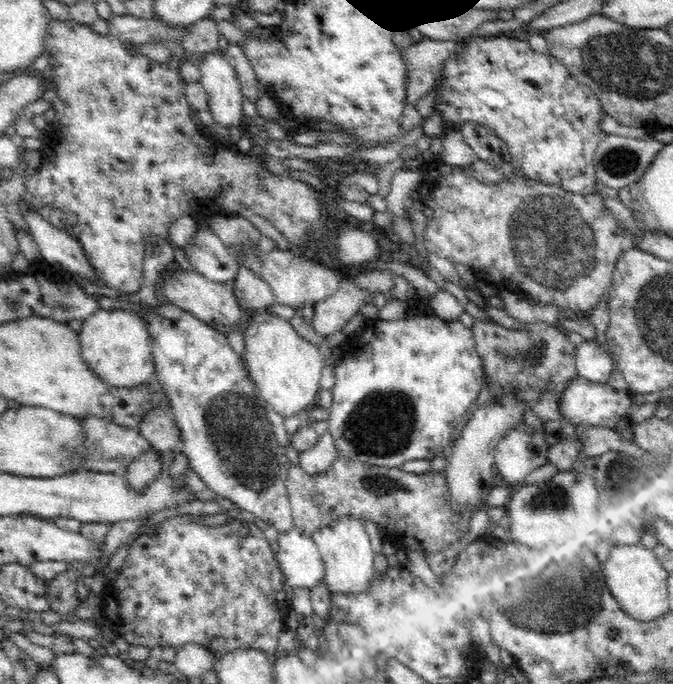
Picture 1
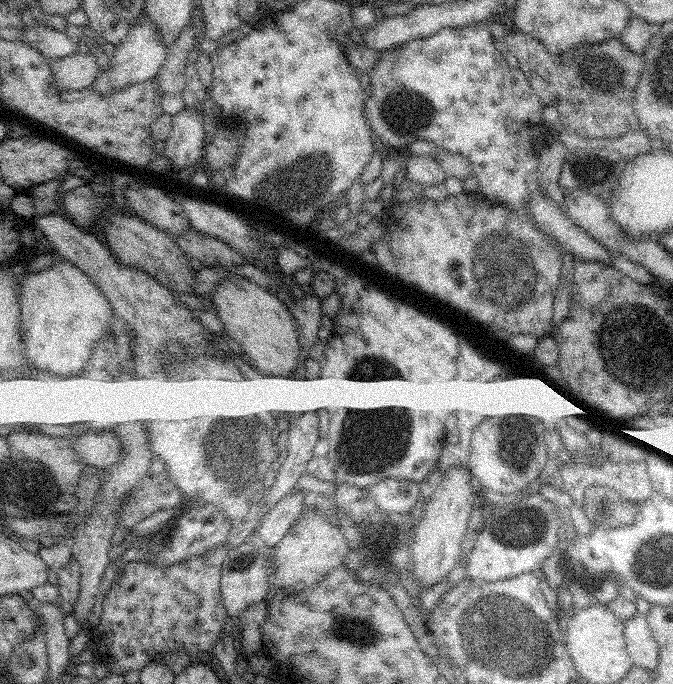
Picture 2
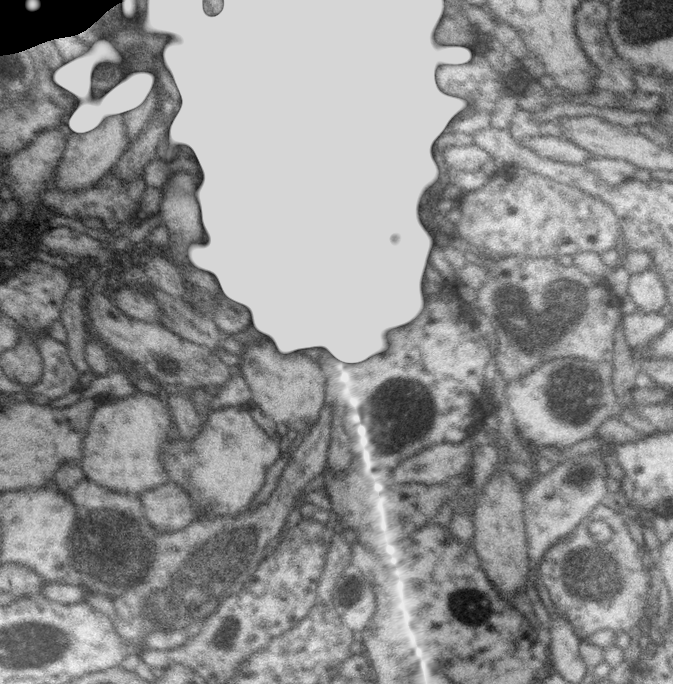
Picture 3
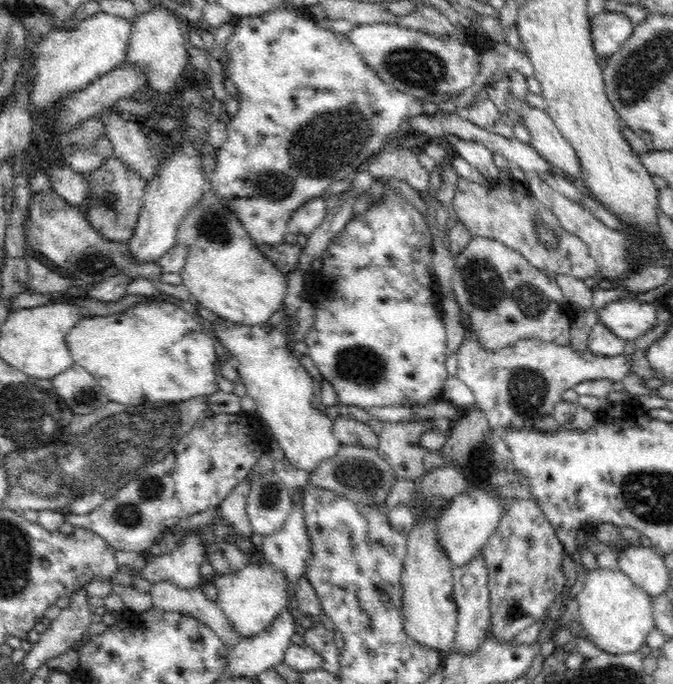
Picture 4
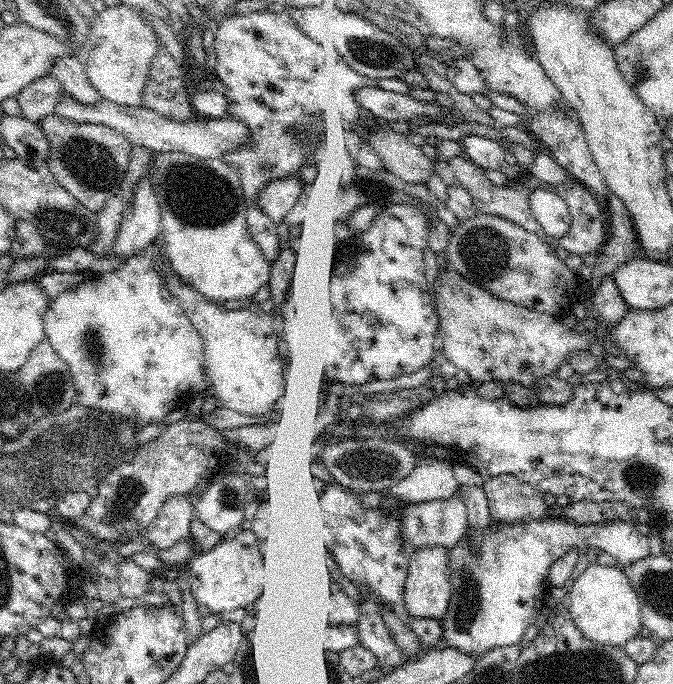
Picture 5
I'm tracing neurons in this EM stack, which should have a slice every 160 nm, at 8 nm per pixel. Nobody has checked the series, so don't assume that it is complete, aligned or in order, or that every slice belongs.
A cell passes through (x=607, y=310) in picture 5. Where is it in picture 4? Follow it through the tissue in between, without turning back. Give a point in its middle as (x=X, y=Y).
(x=602, y=342)

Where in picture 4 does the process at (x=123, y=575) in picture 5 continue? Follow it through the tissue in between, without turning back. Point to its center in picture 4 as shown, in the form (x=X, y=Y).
(x=166, y=597)

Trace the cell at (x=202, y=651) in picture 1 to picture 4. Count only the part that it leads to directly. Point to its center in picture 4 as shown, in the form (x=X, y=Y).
(x=182, y=566)

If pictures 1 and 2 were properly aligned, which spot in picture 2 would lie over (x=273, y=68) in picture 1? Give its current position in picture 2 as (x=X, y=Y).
(x=244, y=88)

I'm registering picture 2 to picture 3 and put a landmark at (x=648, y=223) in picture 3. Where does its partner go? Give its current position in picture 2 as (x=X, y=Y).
(x=585, y=299)

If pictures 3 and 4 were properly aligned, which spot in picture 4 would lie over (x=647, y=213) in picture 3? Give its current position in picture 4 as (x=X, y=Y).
(x=625, y=261)

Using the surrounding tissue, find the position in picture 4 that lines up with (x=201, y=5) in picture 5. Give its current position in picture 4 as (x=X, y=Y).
(x=220, y=26)

